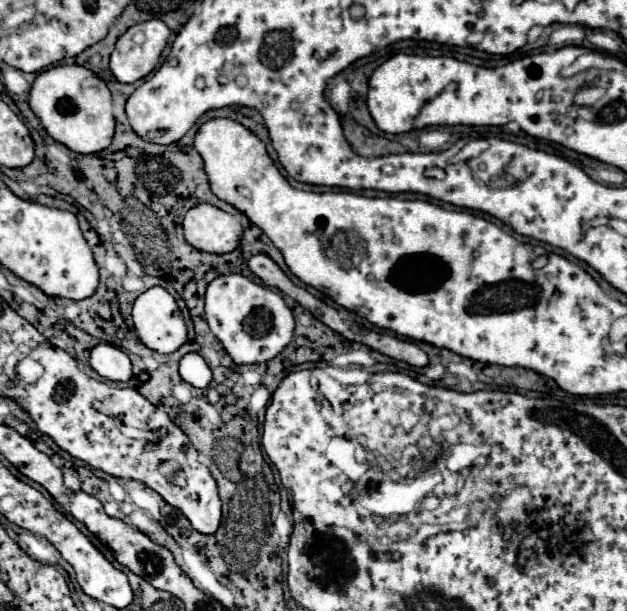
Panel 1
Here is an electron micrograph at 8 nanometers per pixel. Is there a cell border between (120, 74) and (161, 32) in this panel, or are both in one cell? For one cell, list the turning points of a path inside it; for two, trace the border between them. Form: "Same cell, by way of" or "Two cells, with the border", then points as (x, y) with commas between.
Same cell, by way of (140, 60)

